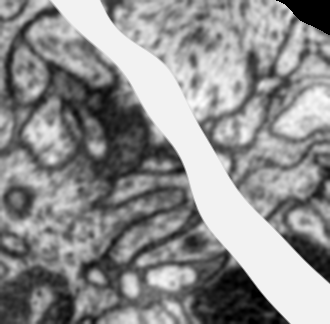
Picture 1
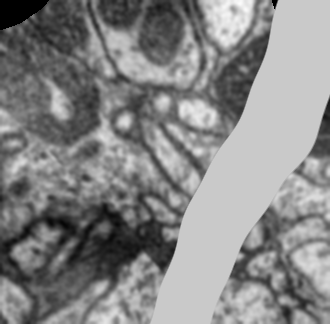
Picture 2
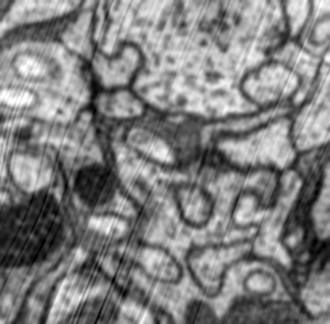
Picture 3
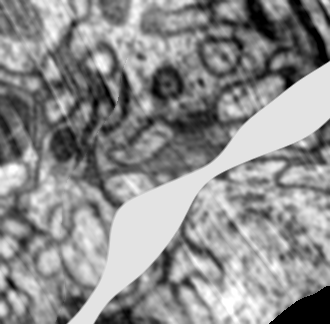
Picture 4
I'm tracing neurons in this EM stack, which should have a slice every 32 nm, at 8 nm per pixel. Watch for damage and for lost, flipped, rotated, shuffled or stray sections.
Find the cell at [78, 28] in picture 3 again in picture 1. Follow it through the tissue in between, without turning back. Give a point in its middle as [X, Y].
[314, 66]

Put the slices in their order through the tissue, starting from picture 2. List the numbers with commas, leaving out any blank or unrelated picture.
2, 1, 4, 3

